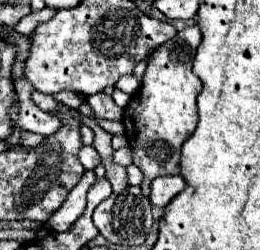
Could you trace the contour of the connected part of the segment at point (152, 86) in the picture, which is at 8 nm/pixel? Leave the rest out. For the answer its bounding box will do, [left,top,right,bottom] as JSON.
[125,24,201,196]

